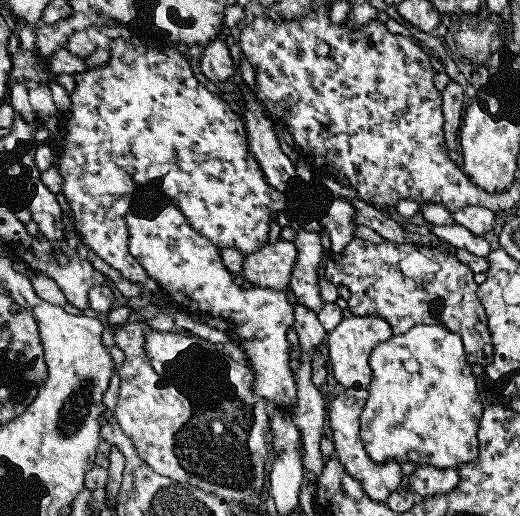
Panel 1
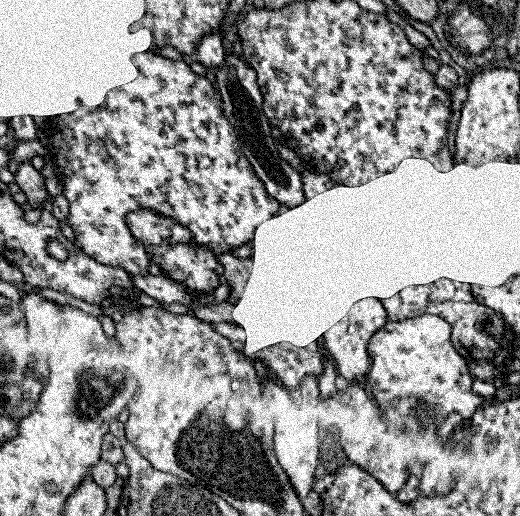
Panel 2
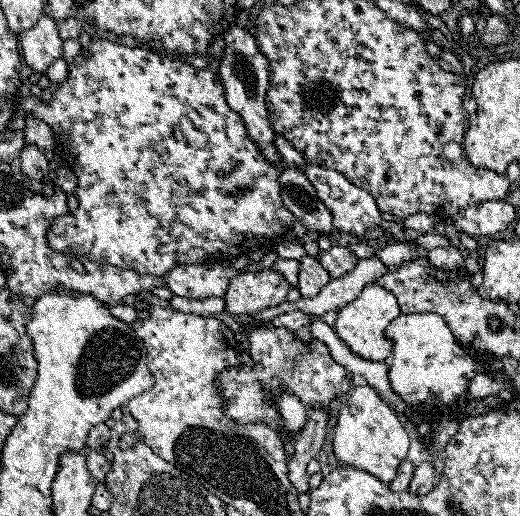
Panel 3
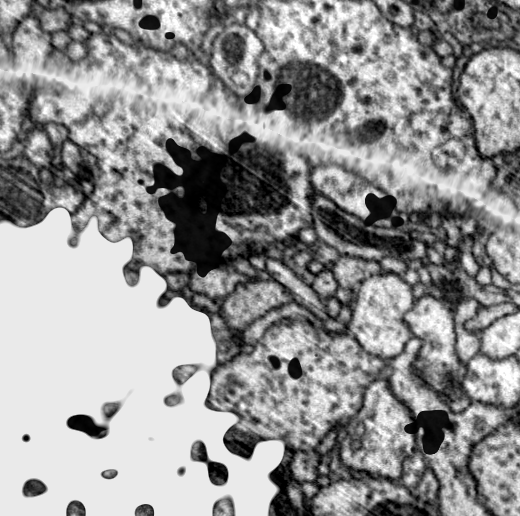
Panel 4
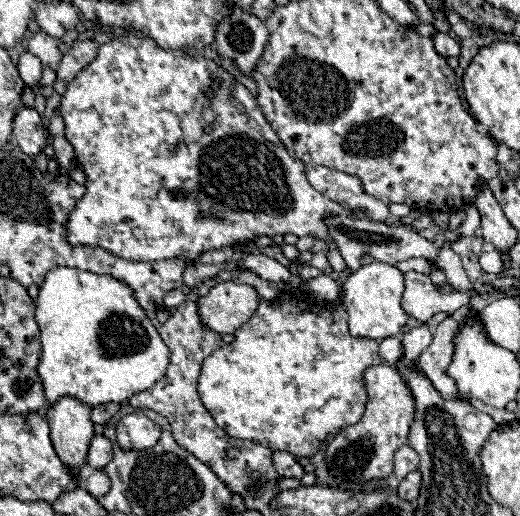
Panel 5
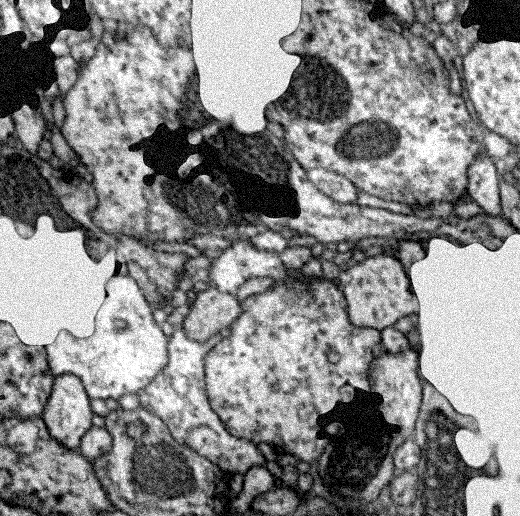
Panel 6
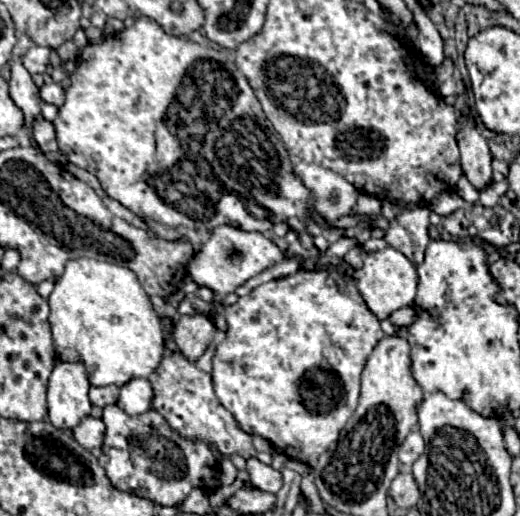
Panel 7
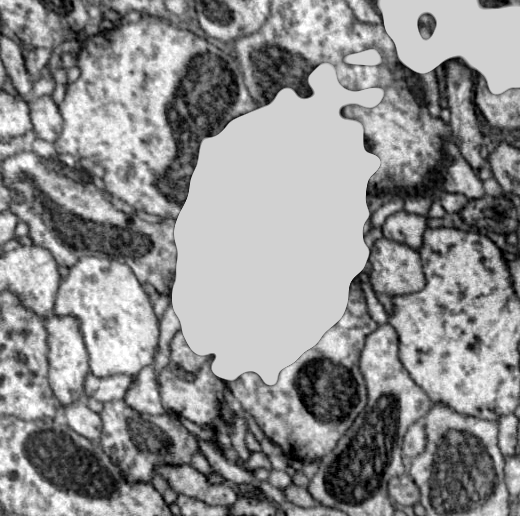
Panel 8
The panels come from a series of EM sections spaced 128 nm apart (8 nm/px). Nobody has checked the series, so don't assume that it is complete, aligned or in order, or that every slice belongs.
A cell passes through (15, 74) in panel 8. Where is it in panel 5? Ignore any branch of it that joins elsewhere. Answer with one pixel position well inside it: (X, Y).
(28, 124)

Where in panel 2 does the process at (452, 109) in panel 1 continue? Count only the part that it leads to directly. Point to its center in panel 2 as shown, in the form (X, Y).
(446, 77)

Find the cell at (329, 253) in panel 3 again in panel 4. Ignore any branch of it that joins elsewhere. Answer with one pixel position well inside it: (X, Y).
(348, 272)

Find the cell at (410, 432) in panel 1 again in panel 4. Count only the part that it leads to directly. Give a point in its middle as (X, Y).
(432, 320)

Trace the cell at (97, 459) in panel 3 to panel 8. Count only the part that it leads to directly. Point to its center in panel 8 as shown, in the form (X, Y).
(87, 424)

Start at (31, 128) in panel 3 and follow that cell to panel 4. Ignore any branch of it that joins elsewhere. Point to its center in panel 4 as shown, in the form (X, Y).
(59, 134)

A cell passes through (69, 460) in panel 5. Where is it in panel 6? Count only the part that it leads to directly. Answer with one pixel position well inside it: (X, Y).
(68, 415)

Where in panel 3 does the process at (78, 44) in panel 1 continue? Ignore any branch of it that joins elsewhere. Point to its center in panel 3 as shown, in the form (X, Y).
(70, 29)

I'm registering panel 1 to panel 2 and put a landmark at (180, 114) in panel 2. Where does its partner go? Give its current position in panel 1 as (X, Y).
(188, 116)

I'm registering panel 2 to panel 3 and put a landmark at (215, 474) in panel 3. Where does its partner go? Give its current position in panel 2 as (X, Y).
(223, 476)

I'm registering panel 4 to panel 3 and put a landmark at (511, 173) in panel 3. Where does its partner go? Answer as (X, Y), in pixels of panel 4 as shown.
(502, 171)

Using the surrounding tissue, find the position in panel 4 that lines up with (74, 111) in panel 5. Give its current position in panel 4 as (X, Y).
(83, 113)

